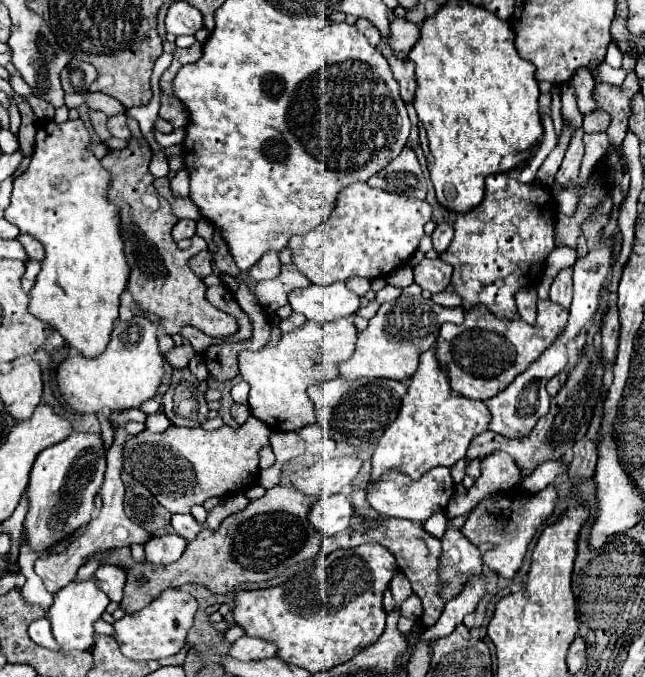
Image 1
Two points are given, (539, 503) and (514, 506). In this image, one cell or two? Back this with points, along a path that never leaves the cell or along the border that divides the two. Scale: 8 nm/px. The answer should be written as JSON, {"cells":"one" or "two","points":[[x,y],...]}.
{"cells":"one","points":[[527,506]]}

